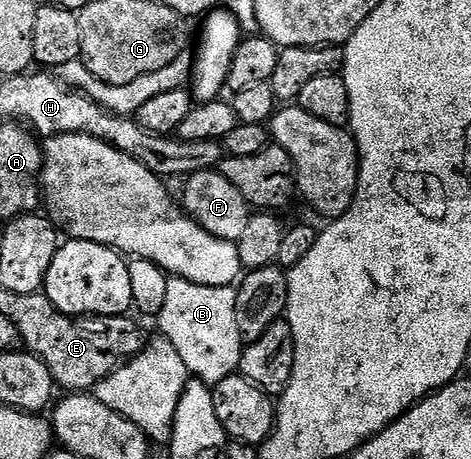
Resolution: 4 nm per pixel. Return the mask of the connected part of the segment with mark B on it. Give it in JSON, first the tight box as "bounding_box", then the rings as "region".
{"bounding_box":[157,277,244,385],"region":[[[177,277],[169,279],[163,308],[157,315],[160,335],[167,338],[179,353],[190,375],[207,385],[234,375],[244,352],[244,340],[239,334],[235,315],[237,292],[234,287],[207,287]]]}

